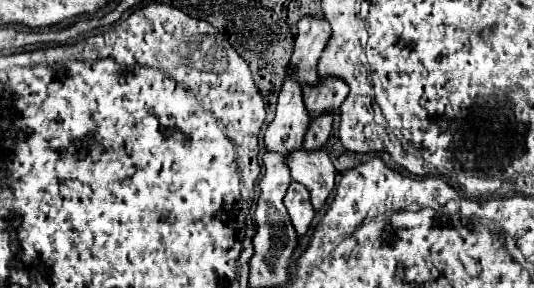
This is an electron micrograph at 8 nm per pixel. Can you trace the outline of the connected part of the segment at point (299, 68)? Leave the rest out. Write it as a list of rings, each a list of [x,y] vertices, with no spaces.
[[[305,17],[299,21],[299,33],[295,39],[295,49],[289,61],[293,69],[293,79],[305,87],[317,83],[317,61],[331,35],[329,23],[323,23],[321,17]]]

